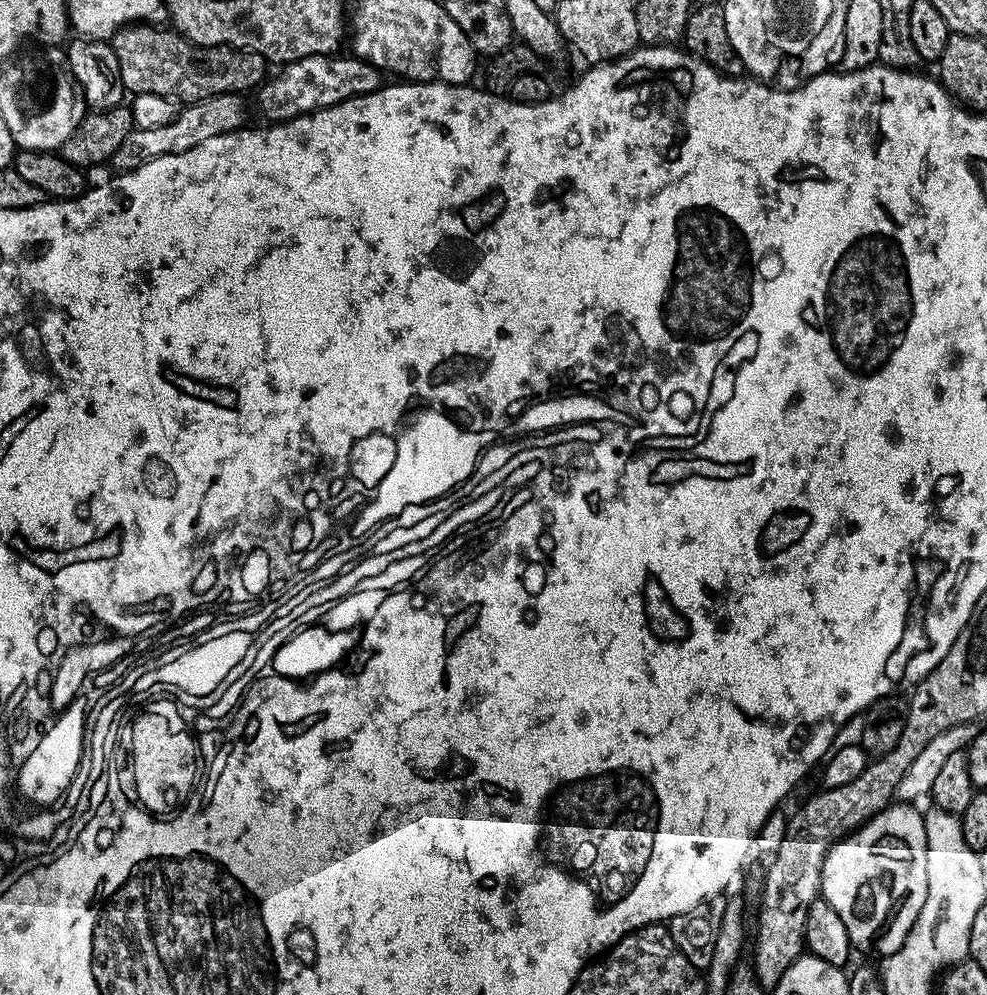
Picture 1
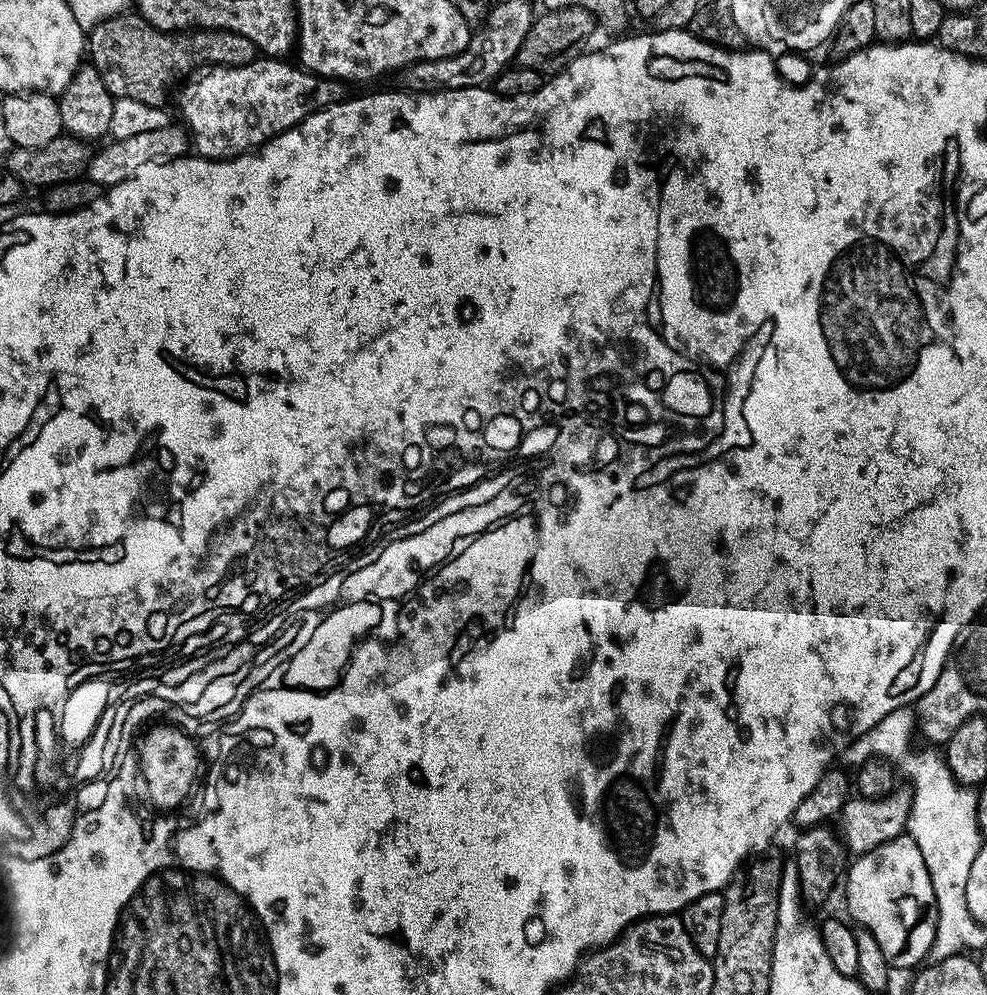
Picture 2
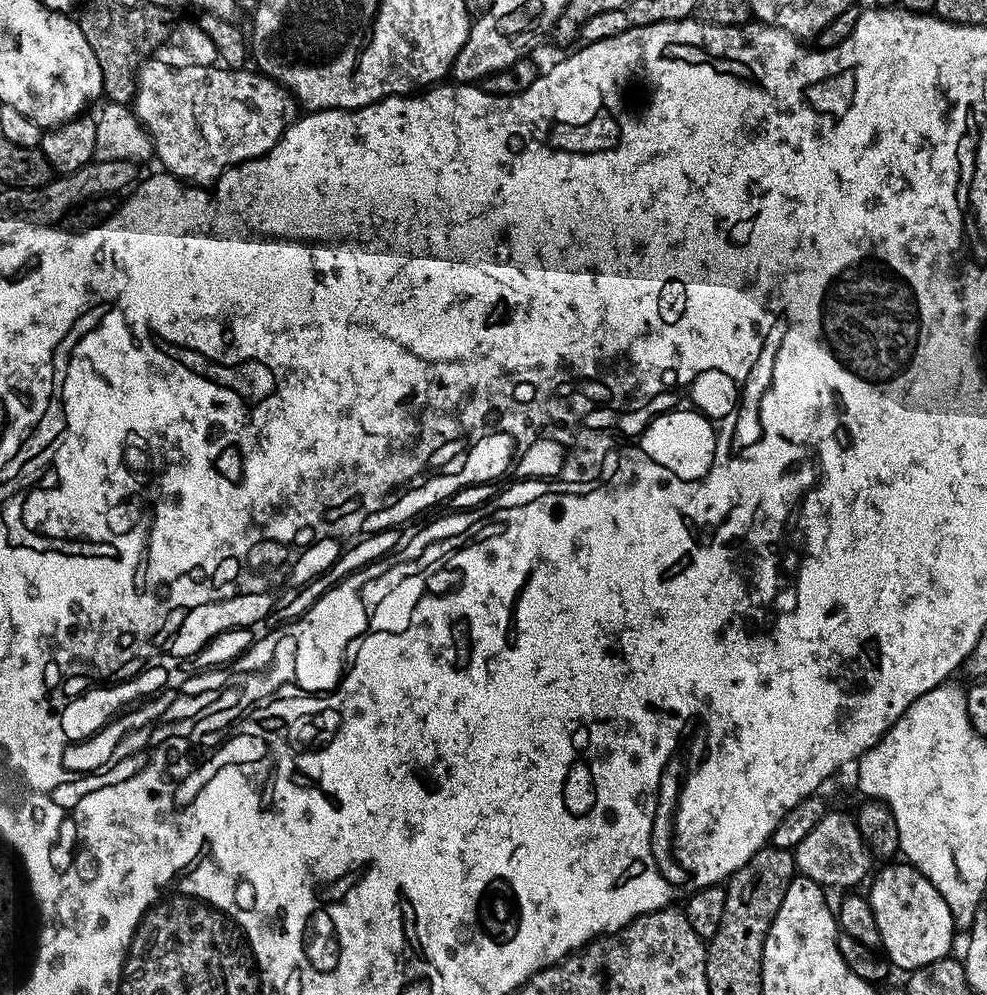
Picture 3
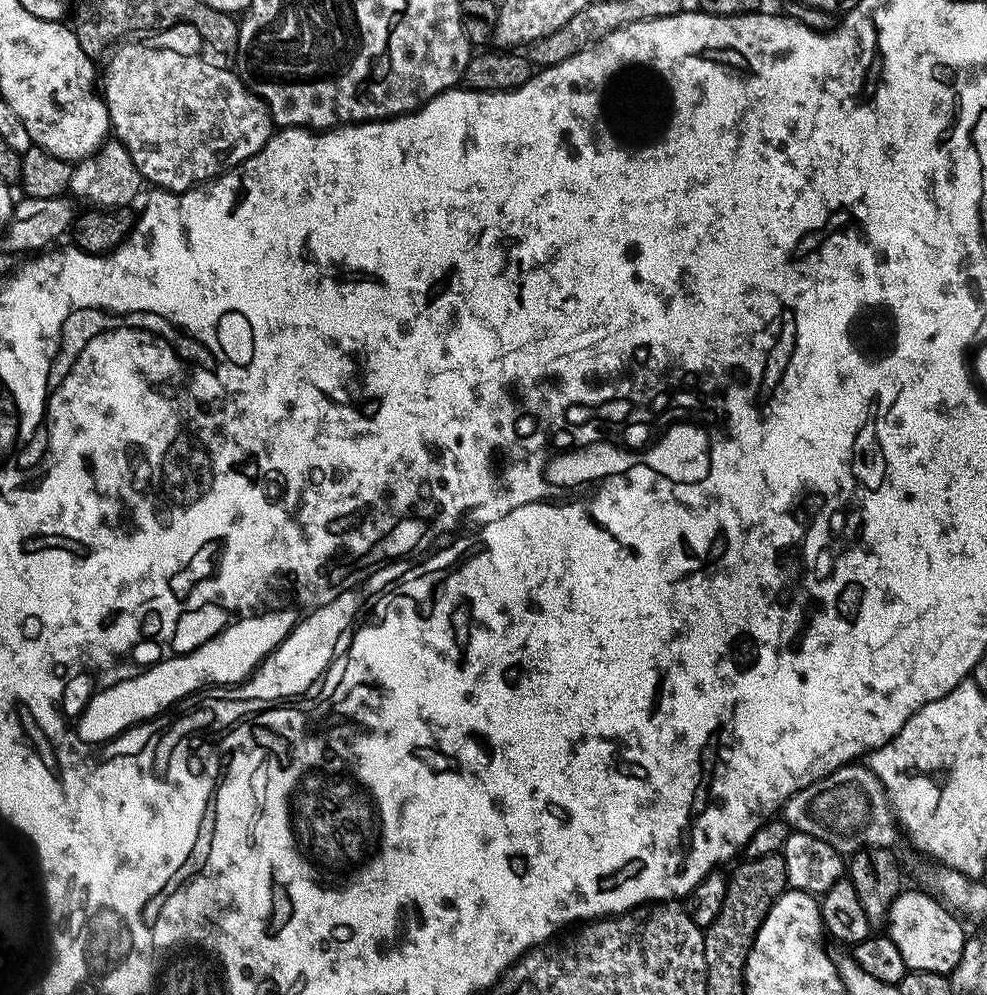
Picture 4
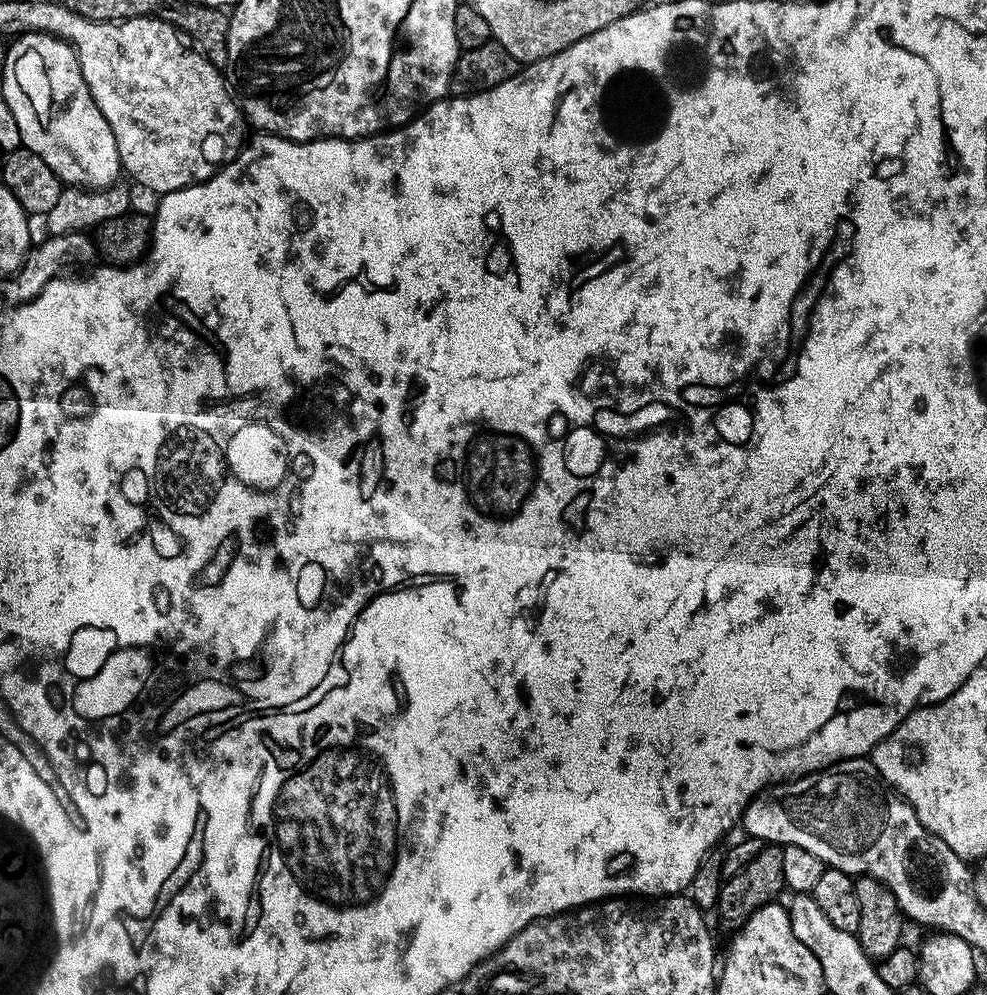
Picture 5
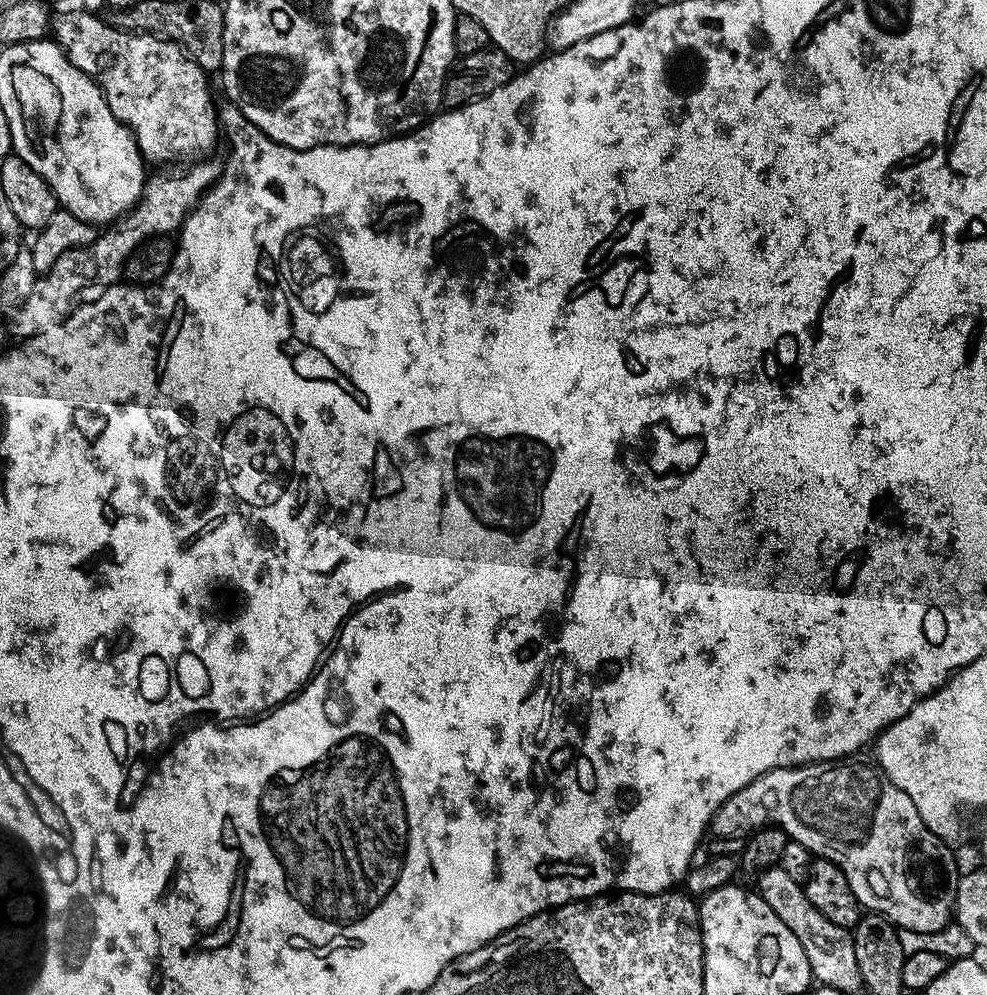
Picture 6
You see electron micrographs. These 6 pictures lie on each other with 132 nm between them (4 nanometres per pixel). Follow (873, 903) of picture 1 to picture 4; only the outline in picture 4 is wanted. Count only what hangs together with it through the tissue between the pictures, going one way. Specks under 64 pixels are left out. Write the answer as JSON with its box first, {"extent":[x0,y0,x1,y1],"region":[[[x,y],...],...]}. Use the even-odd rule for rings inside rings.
{"extent":[886,890,966,974],"region":[[[924,890],[908,891],[900,891],[888,907],[886,935],[894,942],[894,946],[898,946],[902,962],[906,962],[909,970],[951,974],[960,965],[966,939],[966,931],[959,924],[961,921],[935,895]]]}

